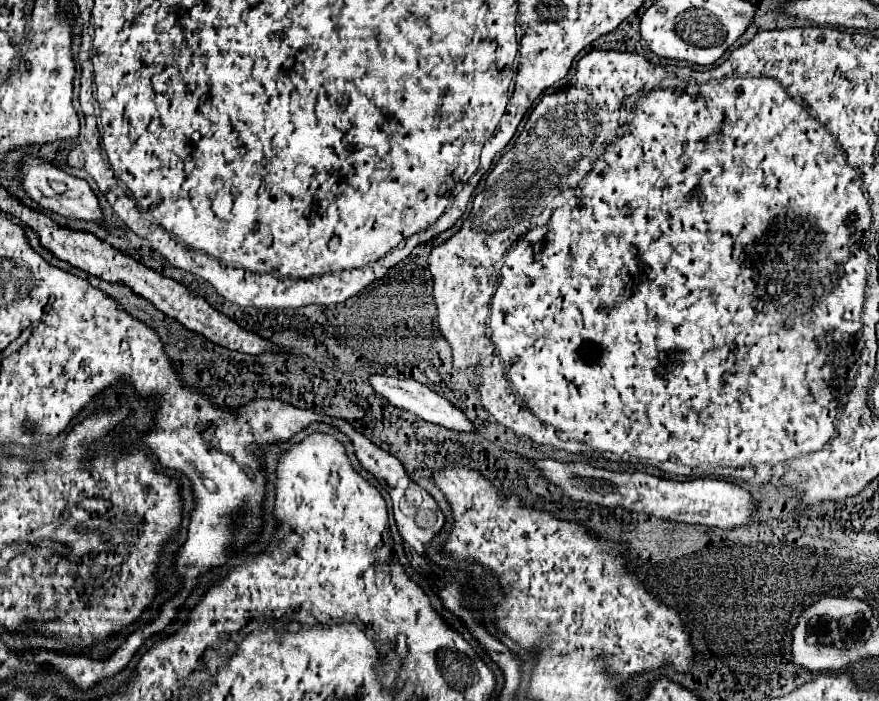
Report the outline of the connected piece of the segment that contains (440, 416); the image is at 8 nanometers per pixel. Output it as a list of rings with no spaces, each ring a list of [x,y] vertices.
[[[370,375],[368,381],[370,381],[370,385],[374,387],[374,391],[380,397],[388,399],[398,409],[404,409],[404,411],[408,411],[408,413],[412,413],[412,415],[416,415],[416,417],[420,417],[424,421],[442,425],[446,429],[454,429],[454,431],[474,431],[474,427],[470,425],[470,421],[466,419],[466,415],[460,409],[456,409],[442,395],[434,393],[432,389],[428,389],[426,385],[422,385],[422,383],[414,381],[414,379],[394,379],[394,377],[388,377],[388,375]]]

